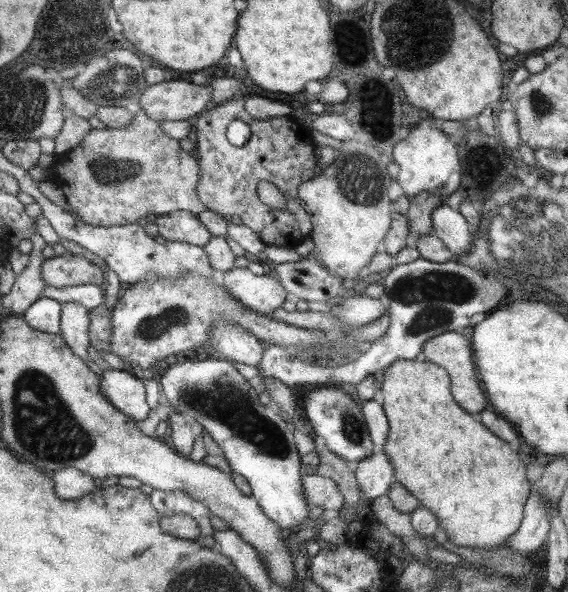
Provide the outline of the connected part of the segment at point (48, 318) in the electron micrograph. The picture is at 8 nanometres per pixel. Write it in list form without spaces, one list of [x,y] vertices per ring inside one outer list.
[[[39,298],[22,316],[32,329],[44,333],[60,334],[62,332],[62,303],[51,298]]]

